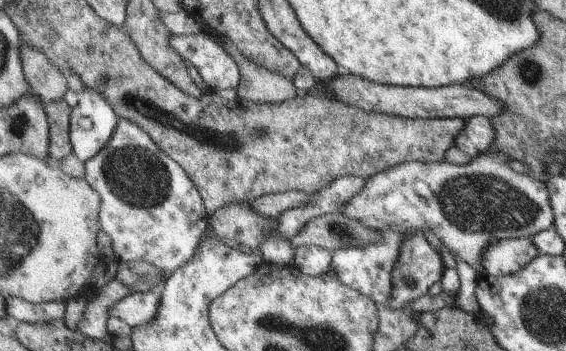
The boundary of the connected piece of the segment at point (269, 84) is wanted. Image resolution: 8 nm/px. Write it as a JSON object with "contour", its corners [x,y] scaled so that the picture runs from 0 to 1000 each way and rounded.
{"contour":[[[417,145],[412,151],[428,182],[428,234],[419,256],[422,285],[484,296],[528,268],[516,228],[456,188]]]}

